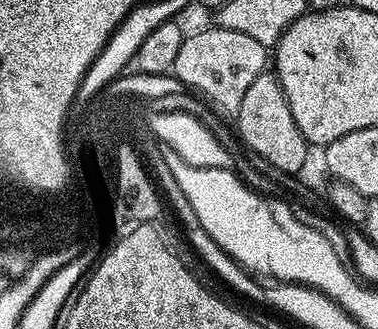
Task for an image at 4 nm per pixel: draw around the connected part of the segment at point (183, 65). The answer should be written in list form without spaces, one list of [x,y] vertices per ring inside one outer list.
[[[208,26],[201,34],[185,37],[183,47],[175,58],[172,75],[192,90],[202,100],[208,102],[213,111],[226,118],[239,114],[243,94],[247,94],[251,82],[266,71],[265,48],[255,36],[239,33],[238,30]]]

